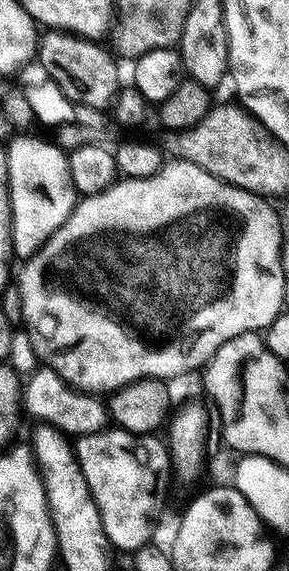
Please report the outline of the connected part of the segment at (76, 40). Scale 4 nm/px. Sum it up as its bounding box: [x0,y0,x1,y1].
[37,28,121,110]

